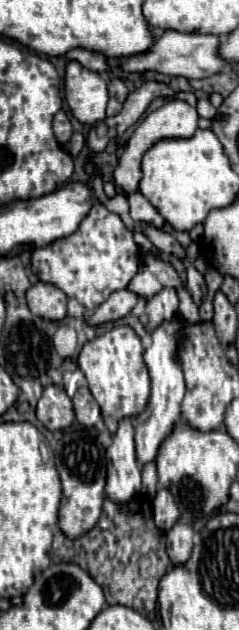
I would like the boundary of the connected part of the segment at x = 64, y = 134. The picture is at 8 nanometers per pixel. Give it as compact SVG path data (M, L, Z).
M59 111L59 113L55 115L55 119L53 119L53 133L55 133L55 137L57 137L57 141L59 141L61 145L65 145L65 143L69 141L69 137L71 137L71 133L73 133L73 127L71 127L71 121L69 121L69 117L65 115L65 111Z

